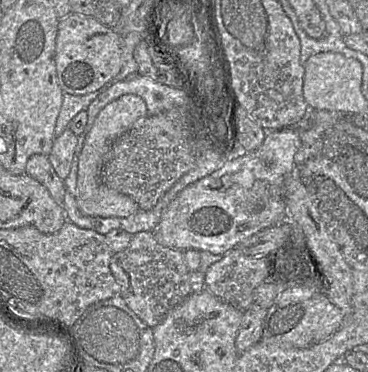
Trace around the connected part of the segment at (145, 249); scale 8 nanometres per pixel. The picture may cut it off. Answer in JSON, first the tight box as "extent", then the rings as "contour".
{"extent":[110,231,192,328],"contour":[[[153,231],[134,234],[126,249],[112,255],[110,270],[120,285],[120,295],[127,306],[152,328],[192,293],[191,271],[185,263],[184,251],[160,244]]]}

